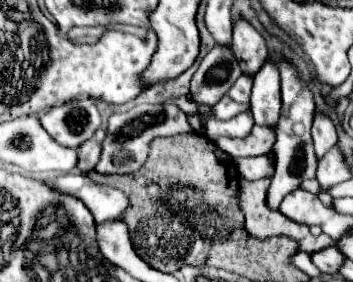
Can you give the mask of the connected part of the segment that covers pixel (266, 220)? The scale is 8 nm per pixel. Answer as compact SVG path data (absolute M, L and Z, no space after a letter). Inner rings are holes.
M241 179L241 183L239 183L239 201L241 201L241 209L245 213L245 227L247 227L247 231L253 237L265 239L265 237L273 237L273 235L287 235L287 237L291 237L291 239L295 239L299 243L301 251L307 251L307 253L317 253L317 251L333 245L331 237L327 237L325 233L321 233L319 237L315 237L315 235L311 235L311 231L309 231L307 225L291 221L281 211L269 209L265 197L267 197L267 179L259 179L259 181Z

